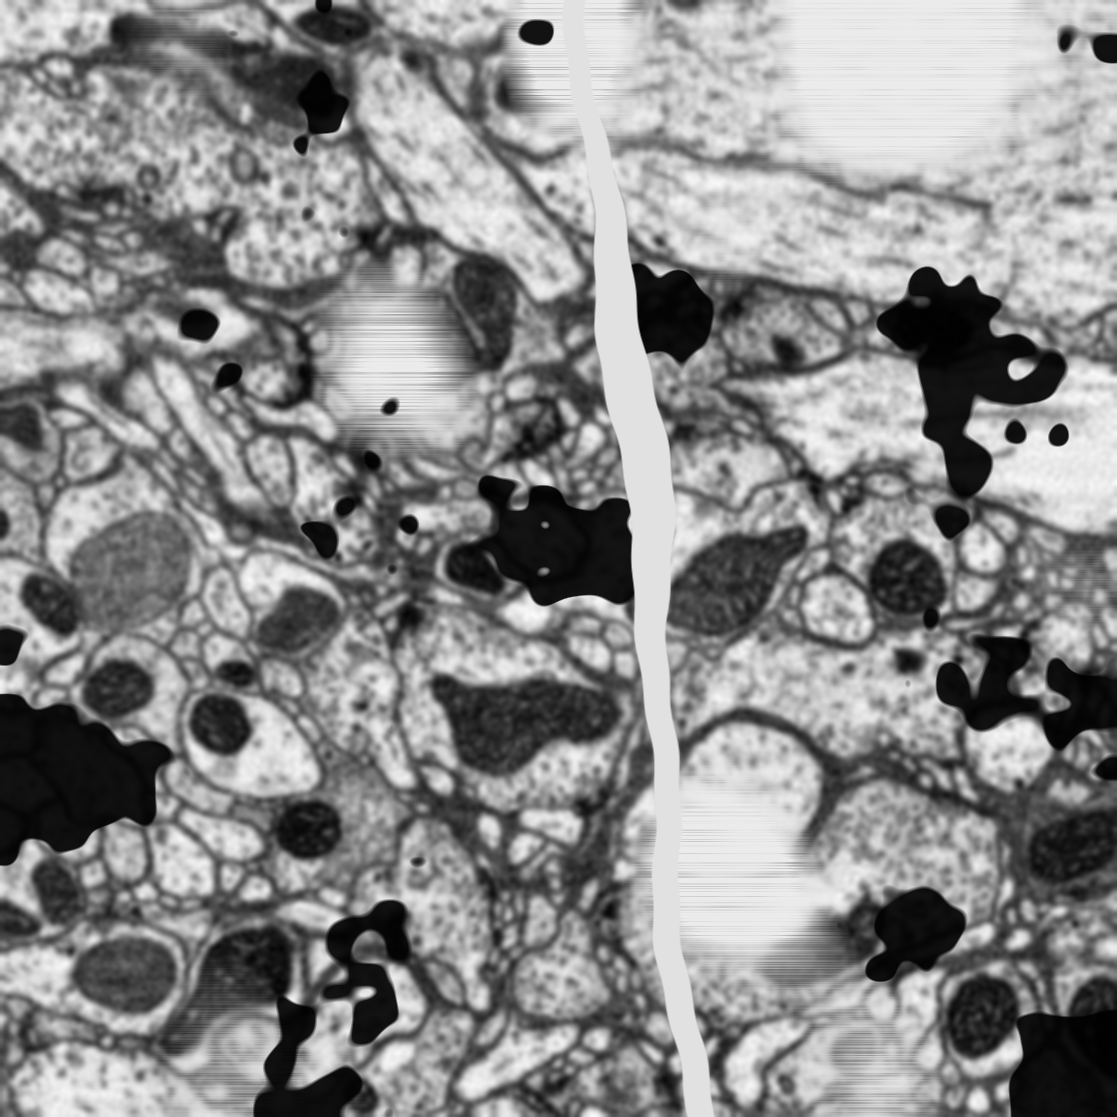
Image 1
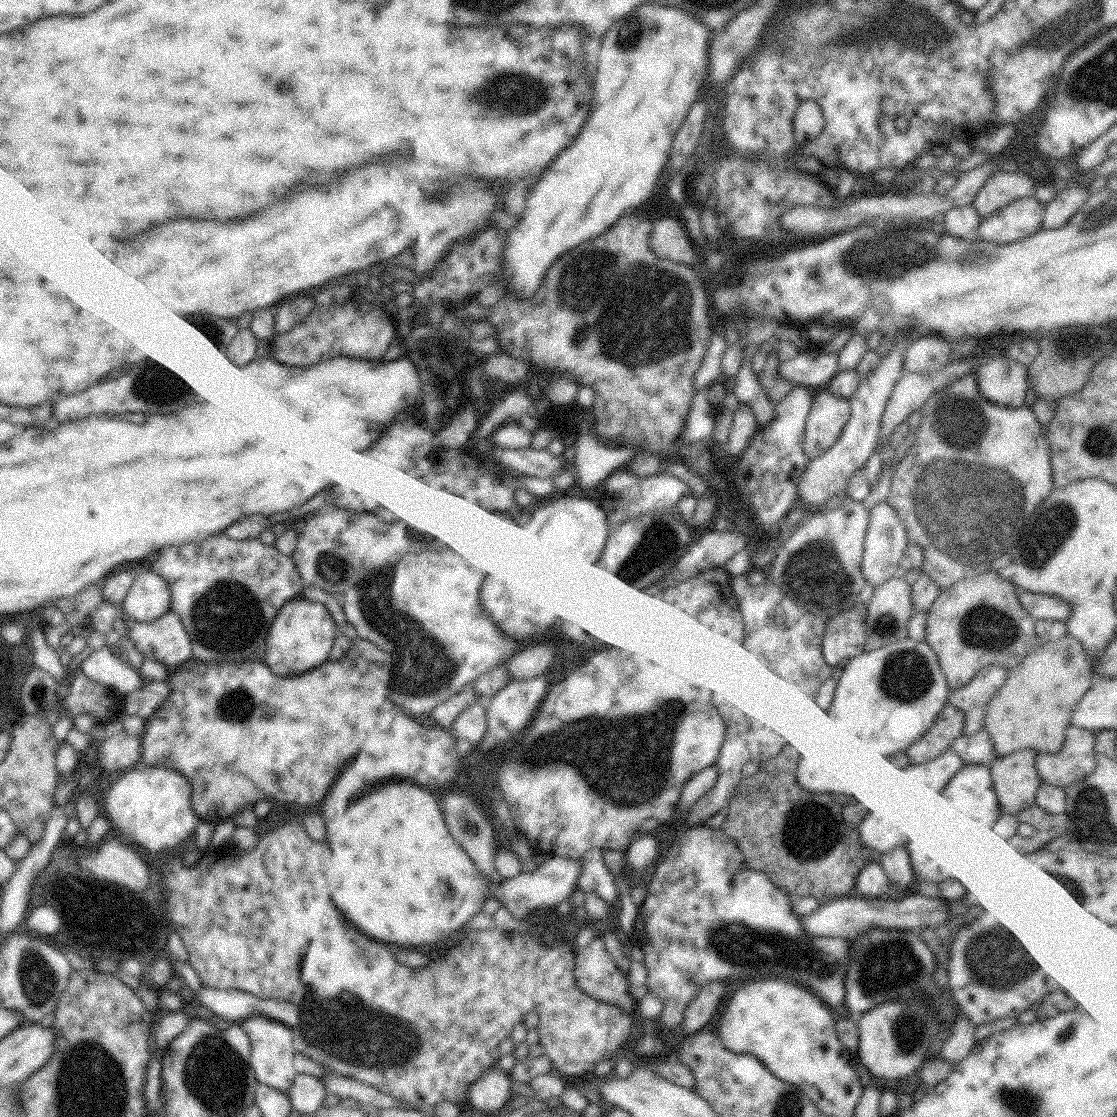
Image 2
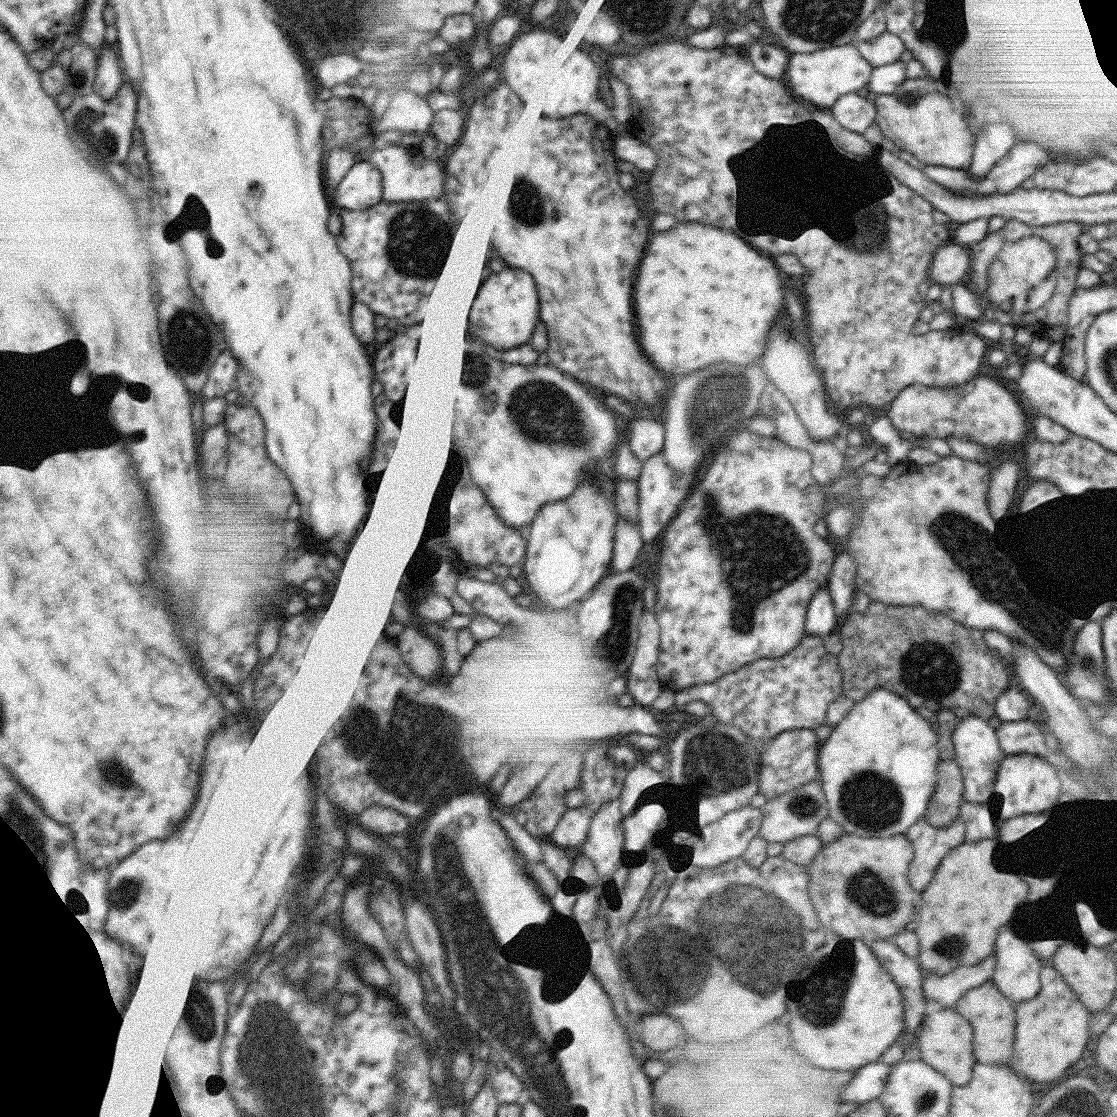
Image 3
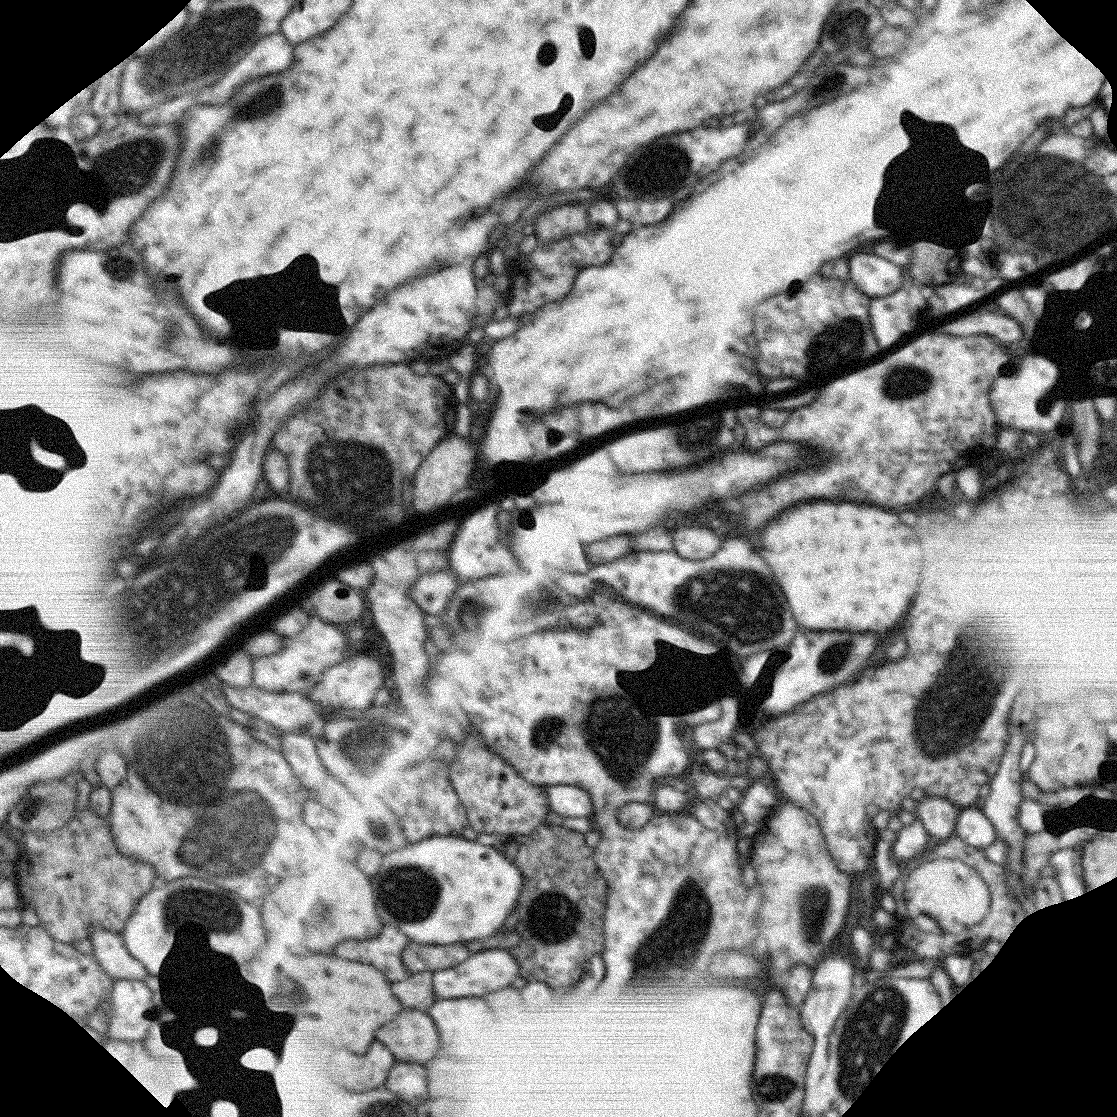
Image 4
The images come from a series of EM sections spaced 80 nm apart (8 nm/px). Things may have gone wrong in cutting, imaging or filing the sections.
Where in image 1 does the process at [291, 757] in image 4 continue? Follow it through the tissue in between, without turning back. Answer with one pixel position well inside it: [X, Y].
[221, 594]

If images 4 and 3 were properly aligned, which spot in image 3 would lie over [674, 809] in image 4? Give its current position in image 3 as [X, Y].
[849, 524]

